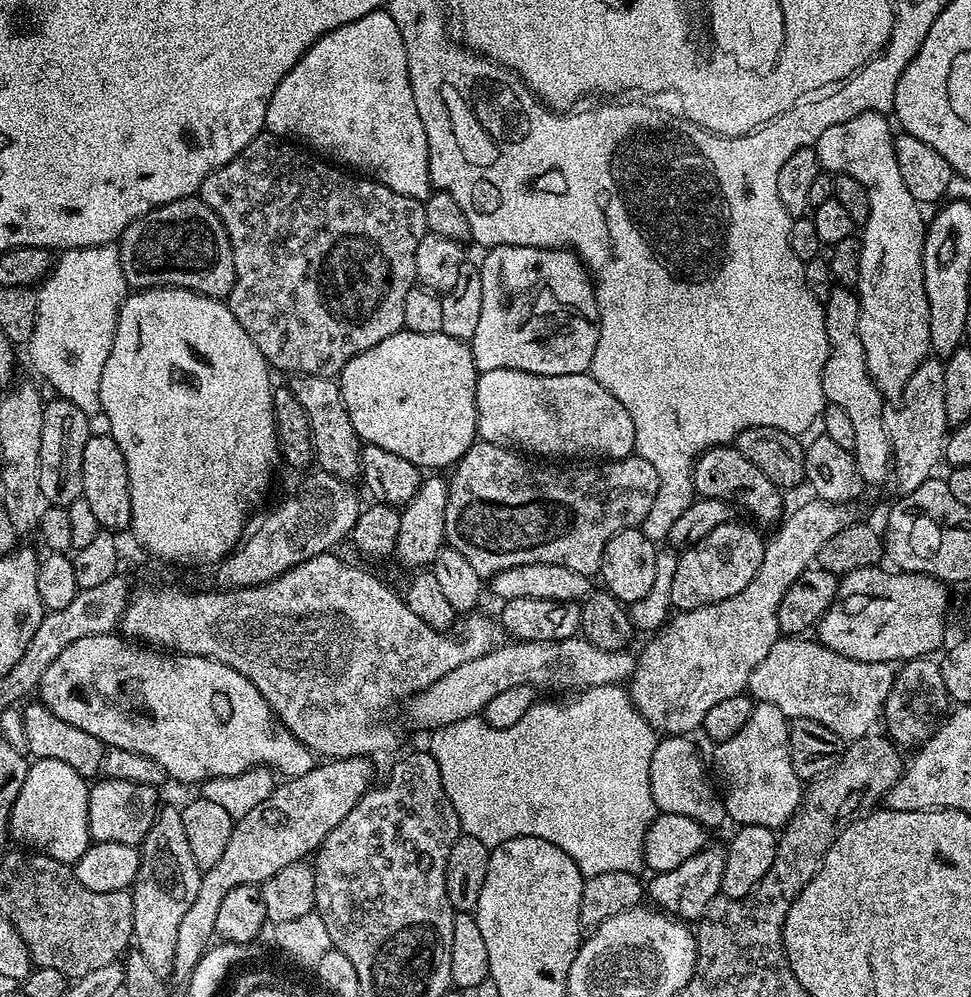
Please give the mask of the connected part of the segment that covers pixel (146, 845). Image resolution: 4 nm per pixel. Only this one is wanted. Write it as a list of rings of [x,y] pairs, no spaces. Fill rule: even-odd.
[[[161,807],[146,838],[138,847],[140,865],[136,880],[130,889],[134,902],[134,930],[132,931],[134,948],[148,959],[150,966],[154,966],[154,970],[158,970],[160,976],[167,977],[172,970],[174,946],[178,943],[178,922],[182,922],[182,917],[185,916],[186,910],[190,910],[198,894],[202,869],[194,862],[194,854],[190,854],[190,841],[186,838],[186,829],[182,827],[182,814],[179,807]]]

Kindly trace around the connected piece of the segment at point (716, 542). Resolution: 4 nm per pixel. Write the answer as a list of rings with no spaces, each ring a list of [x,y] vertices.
[[[729,522],[710,530],[702,542],[679,553],[680,561],[675,571],[670,599],[673,609],[689,612],[710,606],[714,602],[734,598],[734,594],[742,594],[742,590],[750,586],[750,578],[754,578],[754,574],[758,574],[758,566],[762,566],[766,540],[750,525],[736,523]]]

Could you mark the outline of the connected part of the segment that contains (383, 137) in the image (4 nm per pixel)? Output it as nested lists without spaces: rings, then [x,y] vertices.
[[[386,10],[366,14],[313,42],[307,54],[278,82],[266,110],[264,127],[272,135],[299,142],[317,157],[377,180],[398,194],[423,202],[433,191],[426,130],[422,118],[418,118],[418,106],[414,106],[414,90],[410,90],[406,46]]]

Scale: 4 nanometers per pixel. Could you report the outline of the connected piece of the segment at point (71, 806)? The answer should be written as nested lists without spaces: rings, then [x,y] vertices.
[[[33,759],[28,765],[26,782],[22,782],[22,790],[18,790],[18,798],[12,807],[8,831],[11,839],[17,845],[28,850],[43,852],[45,856],[54,858],[63,864],[75,865],[78,858],[88,849],[90,837],[88,835],[88,789],[89,781],[78,775],[66,762]]]

